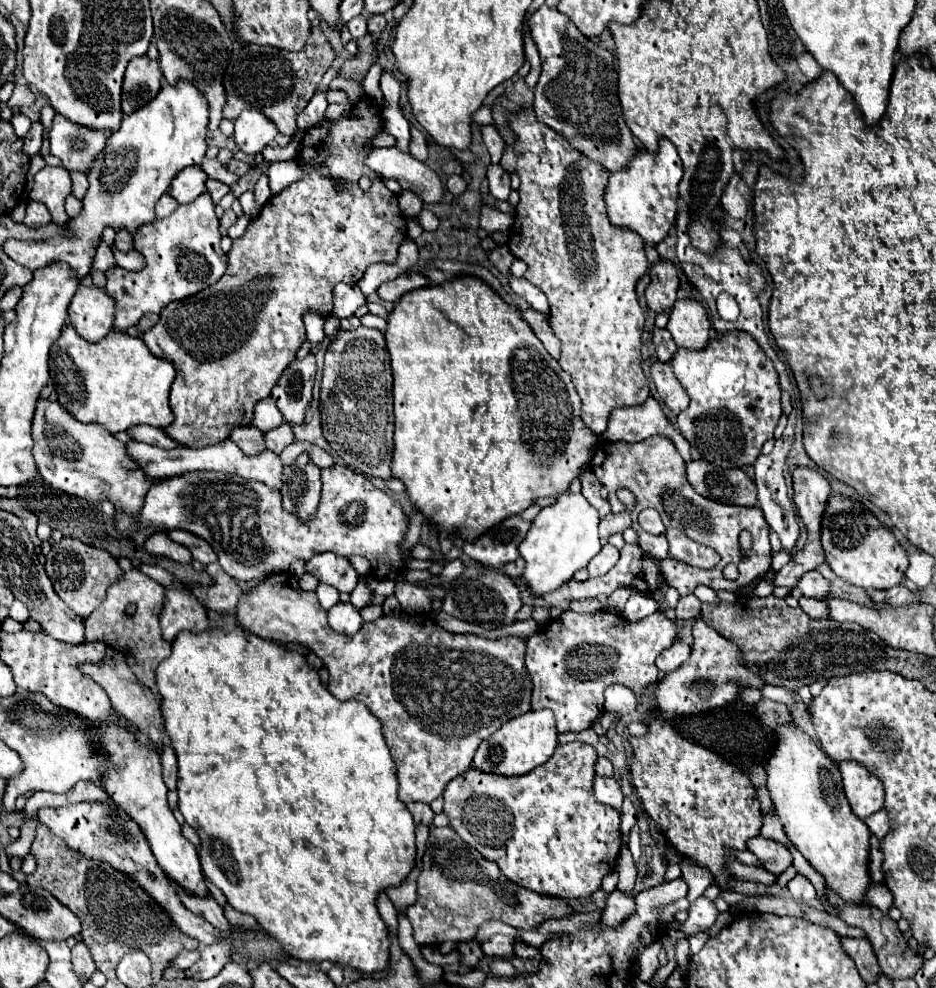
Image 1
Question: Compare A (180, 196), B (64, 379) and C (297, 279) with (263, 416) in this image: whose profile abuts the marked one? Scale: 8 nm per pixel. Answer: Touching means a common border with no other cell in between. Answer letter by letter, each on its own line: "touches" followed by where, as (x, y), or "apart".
A: apart
B: apart
C: touches (255, 406)

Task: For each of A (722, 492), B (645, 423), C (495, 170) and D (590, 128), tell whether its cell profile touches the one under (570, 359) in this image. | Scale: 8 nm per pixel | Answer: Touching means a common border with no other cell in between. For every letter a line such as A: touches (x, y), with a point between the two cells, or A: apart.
A: apart
B: touches (617, 408)
C: touches (504, 167)
D: touches (567, 140)

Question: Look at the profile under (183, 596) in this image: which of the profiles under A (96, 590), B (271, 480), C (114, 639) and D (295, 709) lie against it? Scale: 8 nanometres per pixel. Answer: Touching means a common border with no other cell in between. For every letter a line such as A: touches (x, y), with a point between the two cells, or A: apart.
A: apart
B: apart
C: touches (159, 620)
D: touches (190, 630)

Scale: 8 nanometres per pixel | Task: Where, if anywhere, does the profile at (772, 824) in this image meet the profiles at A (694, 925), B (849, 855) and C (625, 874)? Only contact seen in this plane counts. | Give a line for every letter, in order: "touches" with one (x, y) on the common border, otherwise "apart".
A: apart
B: touches (783, 827)
C: apart

